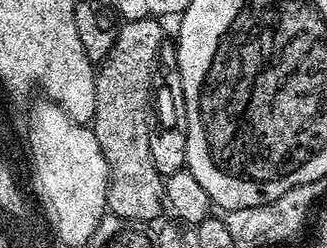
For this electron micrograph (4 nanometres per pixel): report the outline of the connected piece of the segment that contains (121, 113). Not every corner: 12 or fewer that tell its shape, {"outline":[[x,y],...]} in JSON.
{"outline":[[156,18],[123,21],[94,75],[106,209],[164,214],[148,148]]}

